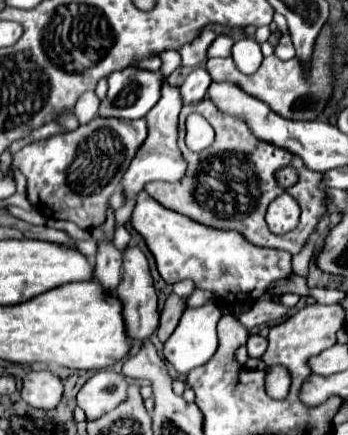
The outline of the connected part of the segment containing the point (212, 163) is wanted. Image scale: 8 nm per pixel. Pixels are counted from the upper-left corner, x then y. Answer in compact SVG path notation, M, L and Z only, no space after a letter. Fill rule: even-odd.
M207 98L201 100L199 106L197 104L185 106L181 110L179 120L185 122L185 118L193 112L199 112L215 128L213 146L203 152L191 152L191 150L187 150L185 138L181 132L179 148L183 150L185 160L191 164L191 172L187 172L187 176L175 184L151 182L151 184L147 184L145 192L151 194L165 208L181 212L201 224L207 224L213 228L223 228L223 230L235 228L237 232L243 232L243 236L257 246L279 248L279 250L287 250L291 254L299 254L301 248L305 246L305 242L309 240L309 236L315 232L321 216L325 214L325 190L321 186L323 174L311 172L309 168L305 168L303 160L297 154L259 140L241 118L221 112ZM289 164L295 166L299 172L299 182L293 188L289 188L287 192L301 204L301 220L295 230L291 230L283 236L277 236L269 230L269 226L265 222L265 212L267 212L267 206L277 196L283 194L283 188L277 186L273 174L281 166L289 166Z

